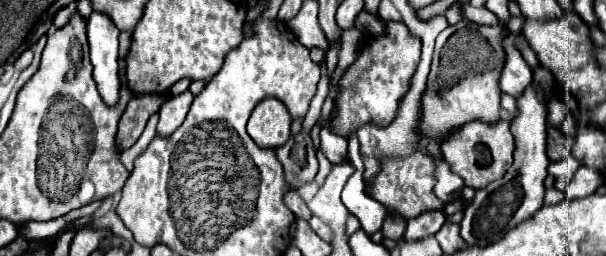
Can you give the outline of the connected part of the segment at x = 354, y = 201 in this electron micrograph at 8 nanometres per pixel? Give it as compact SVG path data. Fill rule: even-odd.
M364 167L356 169L356 173L348 179L348 183L342 191L342 203L348 207L348 211L352 215L358 217L362 229L368 235L380 231L380 227L388 215L384 205L380 205L378 201L370 199L364 193Z

